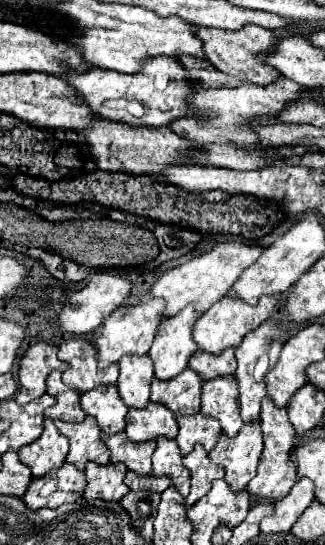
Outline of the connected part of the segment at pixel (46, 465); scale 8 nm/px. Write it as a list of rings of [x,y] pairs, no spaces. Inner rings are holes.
[[[46,419],[44,433],[30,445],[18,451],[18,457],[24,465],[32,469],[34,477],[44,477],[50,471],[64,465],[68,453],[68,439],[58,433],[52,419]]]

